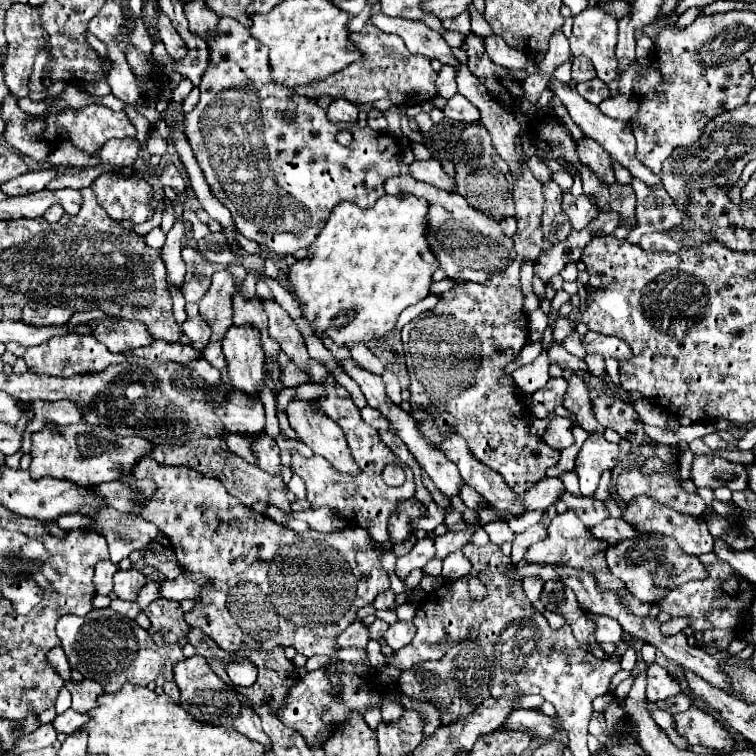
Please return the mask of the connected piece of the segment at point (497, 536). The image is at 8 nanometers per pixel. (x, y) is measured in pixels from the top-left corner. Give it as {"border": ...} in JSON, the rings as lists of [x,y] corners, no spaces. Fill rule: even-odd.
{"border":[[[484,524],[482,528],[488,532],[490,542],[494,542],[494,544],[504,544],[504,542],[514,540],[514,532],[506,524]]]}

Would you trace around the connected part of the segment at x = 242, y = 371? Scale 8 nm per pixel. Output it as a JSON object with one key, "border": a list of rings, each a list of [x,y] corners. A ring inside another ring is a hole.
{"border":[[[232,324],[222,340],[224,356],[228,362],[228,378],[236,390],[244,390],[258,398],[256,386],[264,382],[264,352],[260,330],[252,324]]]}

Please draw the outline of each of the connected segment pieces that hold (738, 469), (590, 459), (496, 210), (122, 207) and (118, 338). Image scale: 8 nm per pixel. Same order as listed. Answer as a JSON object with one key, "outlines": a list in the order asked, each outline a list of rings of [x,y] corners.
{"outlines":[[[[696,456],[692,462],[692,482],[706,488],[728,488],[728,490],[746,490],[748,472],[746,464],[734,464],[718,456]]],[[[592,434],[576,456],[574,472],[580,478],[582,496],[592,496],[604,470],[612,470],[618,458],[618,444],[606,442],[602,434]]],[[[470,124],[462,132],[462,142],[458,144],[452,162],[454,162],[454,168],[456,168],[458,194],[468,200],[470,208],[484,212],[498,222],[502,218],[514,216],[514,200],[512,200],[512,192],[510,192],[512,188],[502,186],[502,184],[512,184],[512,176],[506,168],[506,162],[494,150],[492,138],[482,124]]],[[[102,174],[92,182],[92,192],[98,204],[112,220],[130,220],[142,224],[154,216],[154,194],[150,184],[142,178],[120,178],[116,174]]],[[[122,320],[118,324],[100,322],[96,324],[96,338],[106,344],[110,352],[126,352],[130,348],[150,346],[154,342],[148,326],[134,320]]]]}

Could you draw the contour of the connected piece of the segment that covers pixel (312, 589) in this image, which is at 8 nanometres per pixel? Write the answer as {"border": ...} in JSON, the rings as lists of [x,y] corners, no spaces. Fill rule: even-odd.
{"border":[[[142,458],[136,464],[134,478],[150,478],[156,482],[158,492],[152,504],[142,510],[142,518],[160,526],[162,532],[172,542],[178,564],[188,572],[204,572],[216,580],[216,588],[212,592],[204,592],[204,600],[196,604],[186,616],[186,624],[192,628],[204,630],[220,648],[228,652],[238,650],[272,650],[274,646],[292,646],[296,652],[312,658],[316,654],[330,656],[330,662],[322,666],[328,674],[328,680],[334,688],[342,688],[342,678],[338,670],[338,658],[334,656],[340,646],[336,638],[356,620],[356,612],[372,604],[374,598],[390,588],[388,572],[382,568],[382,554],[392,550],[380,544],[372,544],[370,534],[352,526],[340,532],[322,534],[314,530],[306,530],[298,534],[282,524],[272,522],[264,514],[258,514],[234,496],[230,496],[216,478],[206,478],[196,470],[188,470],[186,466],[162,466],[152,458]]]}

